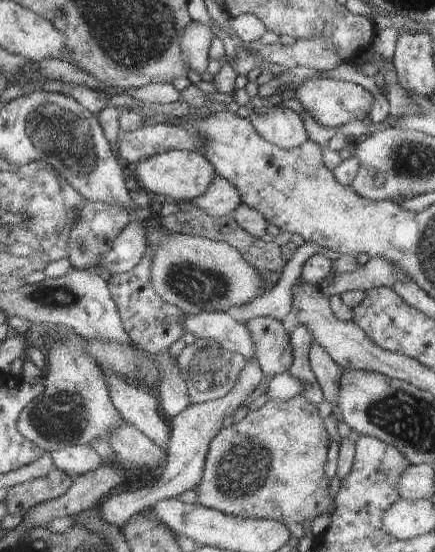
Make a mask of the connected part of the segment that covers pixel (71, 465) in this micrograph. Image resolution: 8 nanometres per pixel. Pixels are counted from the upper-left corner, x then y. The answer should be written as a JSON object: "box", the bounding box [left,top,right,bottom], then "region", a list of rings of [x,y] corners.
{"box":[52,444,105,476],"region":[[[90,444],[66,446],[62,450],[54,450],[52,456],[56,468],[67,471],[72,476],[96,471],[105,464],[105,459]]]}

